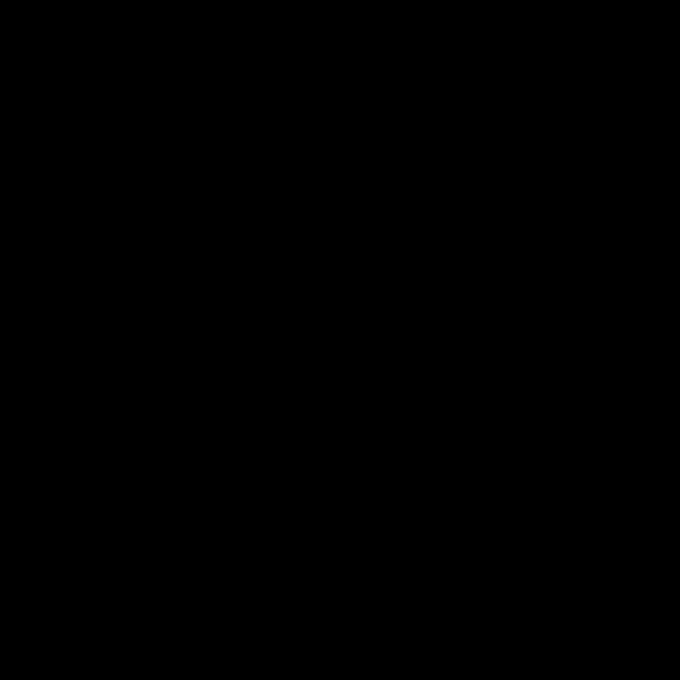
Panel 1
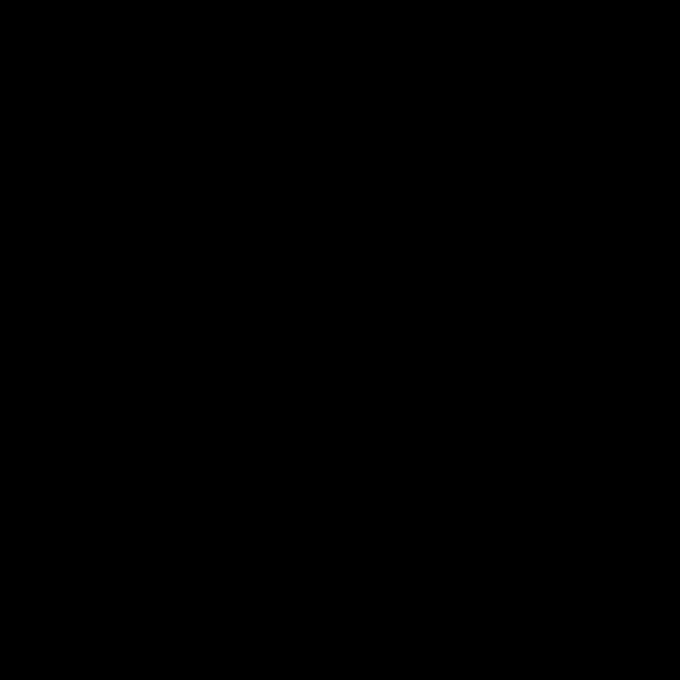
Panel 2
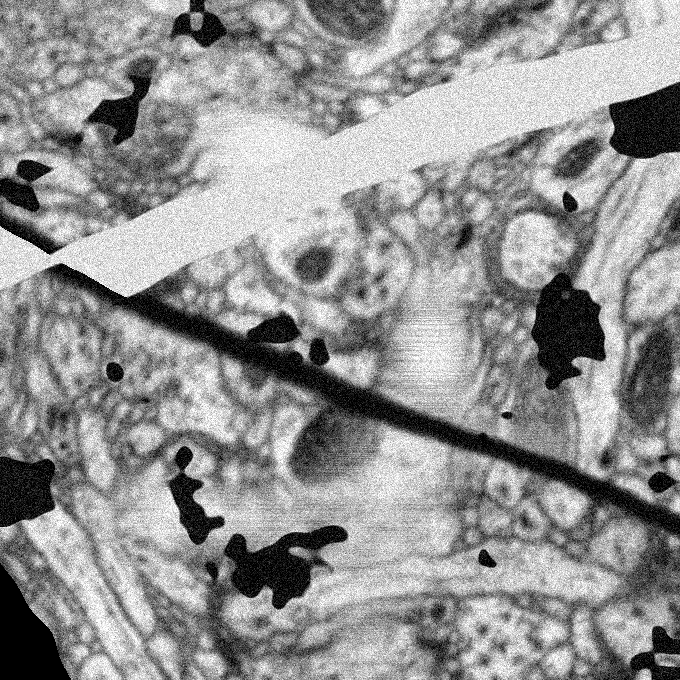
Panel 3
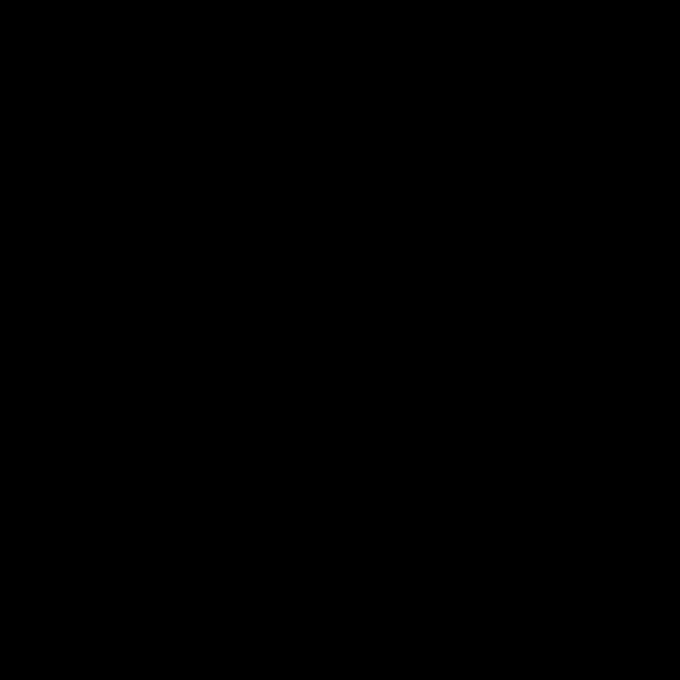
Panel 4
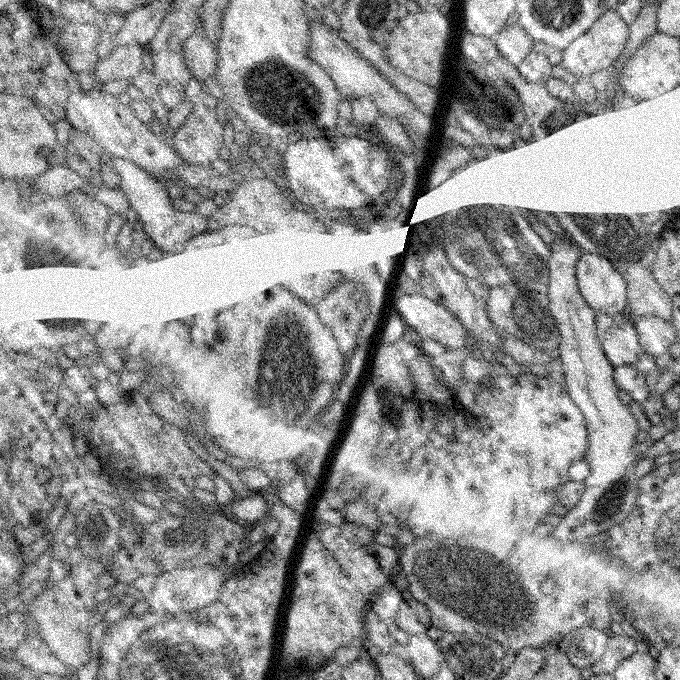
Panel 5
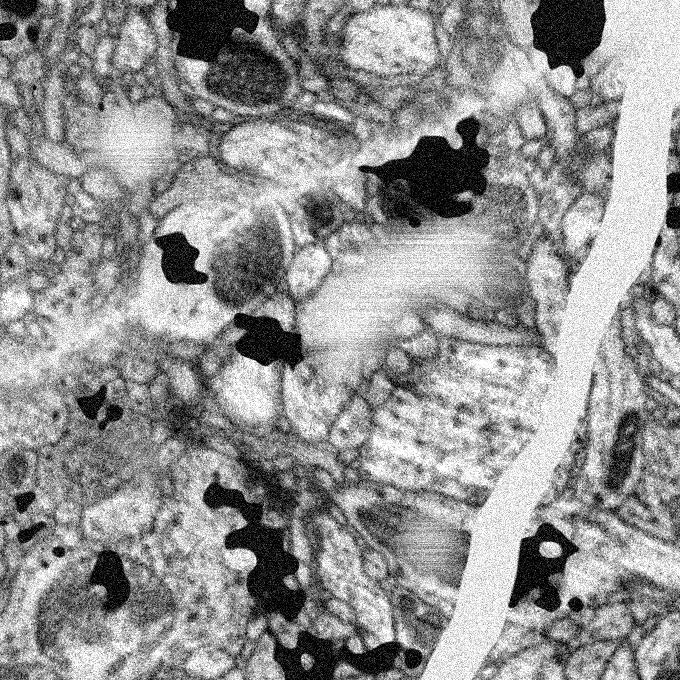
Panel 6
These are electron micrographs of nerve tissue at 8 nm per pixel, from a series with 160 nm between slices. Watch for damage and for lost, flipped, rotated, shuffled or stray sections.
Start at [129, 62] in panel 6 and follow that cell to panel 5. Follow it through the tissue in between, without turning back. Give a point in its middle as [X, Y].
[202, 56]

